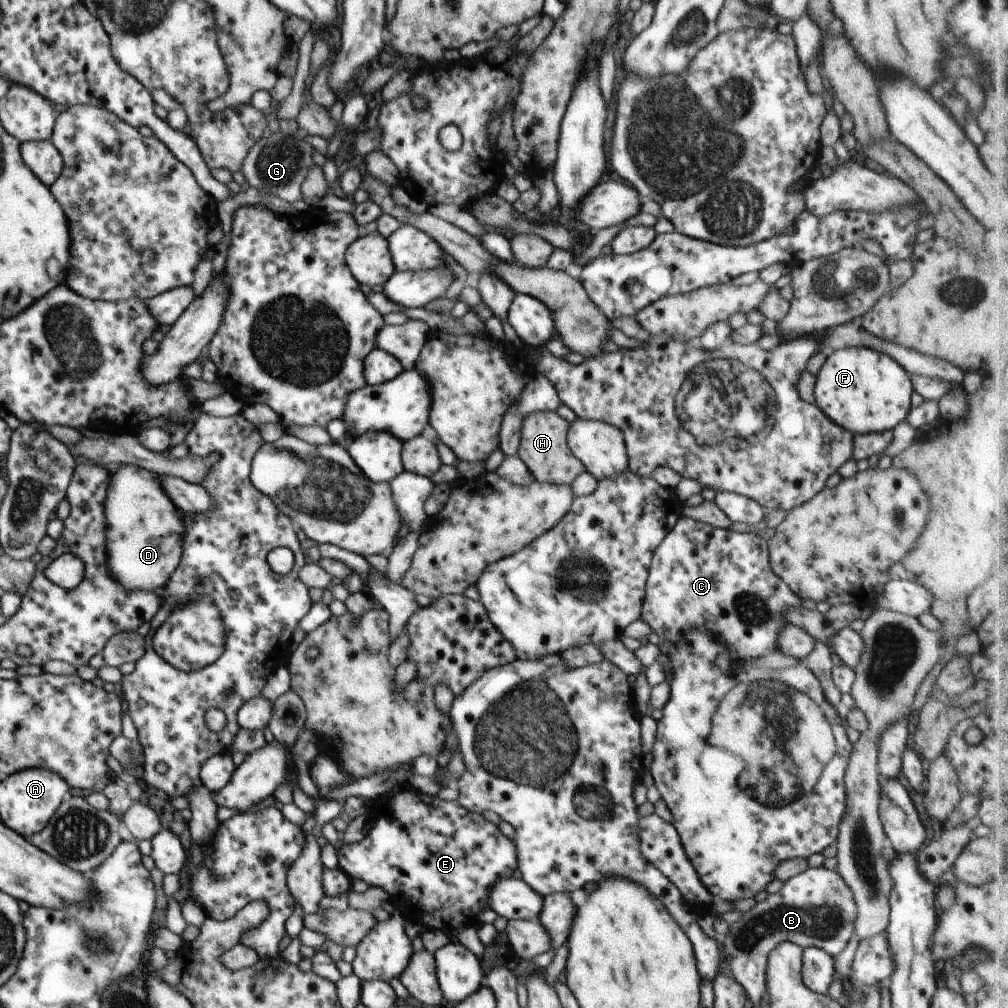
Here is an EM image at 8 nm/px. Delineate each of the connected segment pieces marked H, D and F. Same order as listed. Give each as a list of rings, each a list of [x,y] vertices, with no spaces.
[[[556,411],[533,412],[523,418],[518,456],[522,459],[522,462],[526,464],[536,481],[557,485],[571,485],[580,474],[586,471],[584,464],[574,456],[574,453],[568,446],[567,434],[570,425],[571,424],[562,418],[562,416],[558,415]]]
[[[120,465],[111,475],[105,502],[107,564],[111,575],[126,587],[126,590],[159,591],[169,581],[170,575],[180,564],[183,555],[185,524],[178,516],[177,506],[164,492],[156,473],[136,466]]]
[[[846,347],[830,351],[815,376],[815,404],[838,426],[853,434],[883,433],[906,420],[911,411],[913,382],[910,375],[890,356],[874,349]]]

